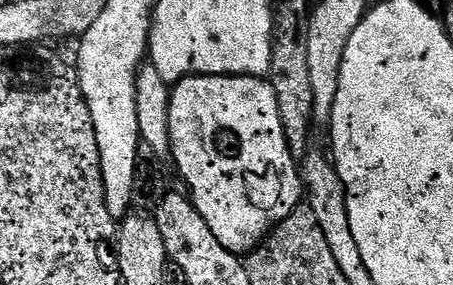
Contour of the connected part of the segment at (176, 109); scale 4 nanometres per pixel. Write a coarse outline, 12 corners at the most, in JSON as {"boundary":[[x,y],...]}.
{"boundary":[[257,75],[173,84],[172,160],[212,237],[249,255],[303,202]]}

